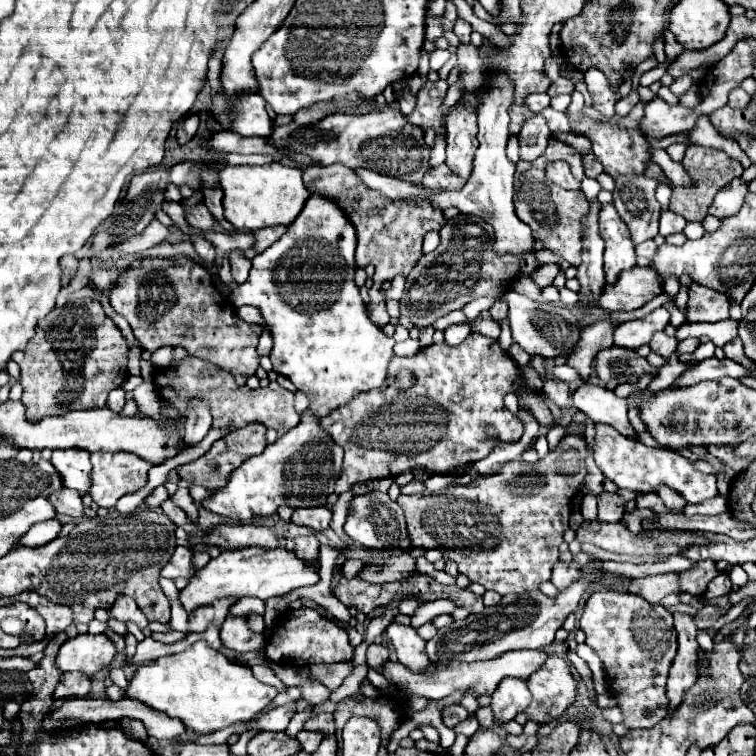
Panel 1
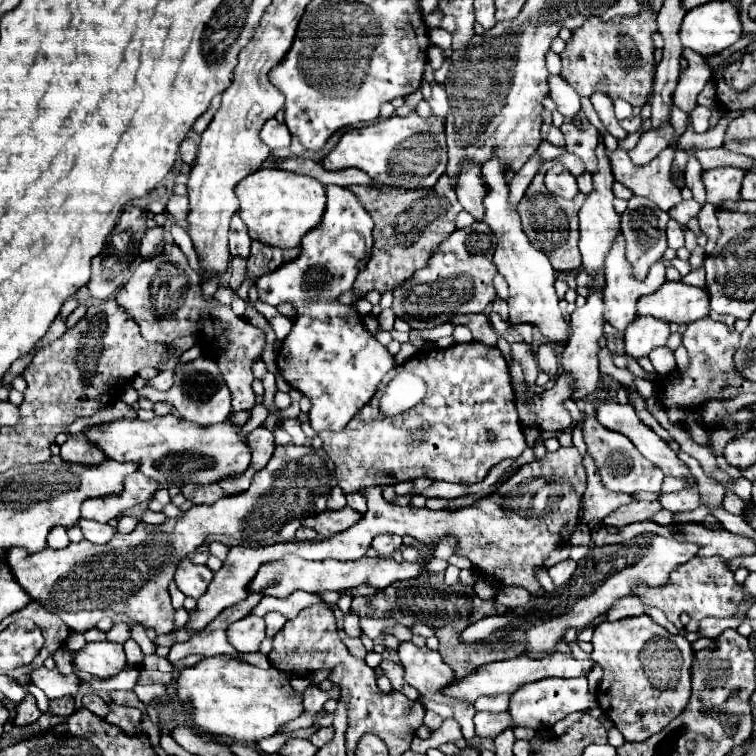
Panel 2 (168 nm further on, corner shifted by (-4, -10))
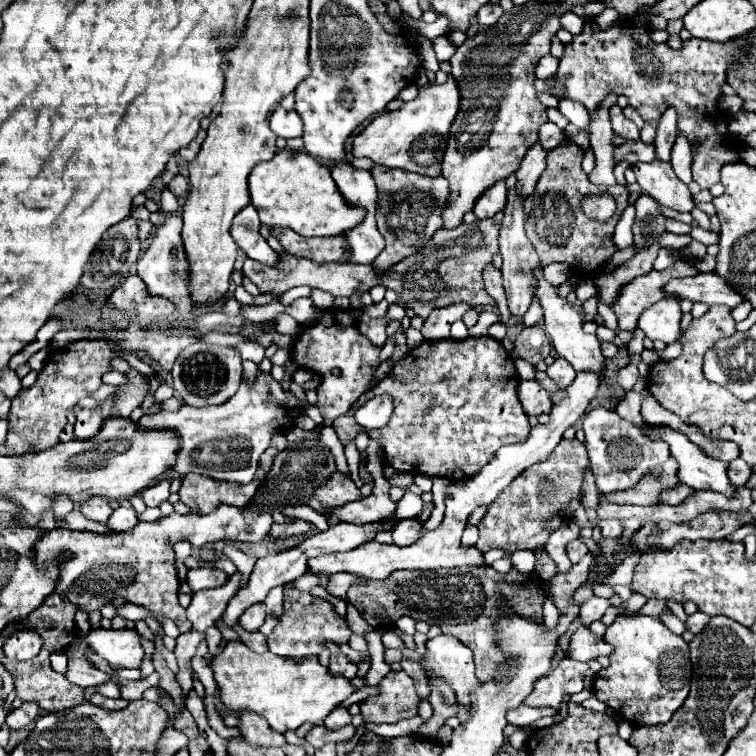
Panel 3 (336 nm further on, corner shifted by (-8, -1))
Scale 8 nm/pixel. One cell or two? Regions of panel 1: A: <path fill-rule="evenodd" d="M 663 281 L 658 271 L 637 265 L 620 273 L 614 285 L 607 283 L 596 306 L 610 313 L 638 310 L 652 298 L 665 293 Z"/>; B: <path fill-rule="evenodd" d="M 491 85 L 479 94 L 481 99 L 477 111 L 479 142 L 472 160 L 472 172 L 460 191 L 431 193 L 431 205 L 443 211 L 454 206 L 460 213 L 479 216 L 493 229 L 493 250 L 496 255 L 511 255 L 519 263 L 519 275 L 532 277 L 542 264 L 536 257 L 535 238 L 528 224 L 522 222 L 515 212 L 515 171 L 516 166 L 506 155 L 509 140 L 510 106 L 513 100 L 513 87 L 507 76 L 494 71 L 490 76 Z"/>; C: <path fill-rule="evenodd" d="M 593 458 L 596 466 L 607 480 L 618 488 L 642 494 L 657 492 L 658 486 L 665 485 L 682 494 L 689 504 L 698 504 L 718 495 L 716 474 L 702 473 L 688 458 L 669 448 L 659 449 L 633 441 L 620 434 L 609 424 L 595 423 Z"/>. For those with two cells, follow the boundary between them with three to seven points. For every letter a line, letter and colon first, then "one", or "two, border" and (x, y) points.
A: one
B: one
C: one

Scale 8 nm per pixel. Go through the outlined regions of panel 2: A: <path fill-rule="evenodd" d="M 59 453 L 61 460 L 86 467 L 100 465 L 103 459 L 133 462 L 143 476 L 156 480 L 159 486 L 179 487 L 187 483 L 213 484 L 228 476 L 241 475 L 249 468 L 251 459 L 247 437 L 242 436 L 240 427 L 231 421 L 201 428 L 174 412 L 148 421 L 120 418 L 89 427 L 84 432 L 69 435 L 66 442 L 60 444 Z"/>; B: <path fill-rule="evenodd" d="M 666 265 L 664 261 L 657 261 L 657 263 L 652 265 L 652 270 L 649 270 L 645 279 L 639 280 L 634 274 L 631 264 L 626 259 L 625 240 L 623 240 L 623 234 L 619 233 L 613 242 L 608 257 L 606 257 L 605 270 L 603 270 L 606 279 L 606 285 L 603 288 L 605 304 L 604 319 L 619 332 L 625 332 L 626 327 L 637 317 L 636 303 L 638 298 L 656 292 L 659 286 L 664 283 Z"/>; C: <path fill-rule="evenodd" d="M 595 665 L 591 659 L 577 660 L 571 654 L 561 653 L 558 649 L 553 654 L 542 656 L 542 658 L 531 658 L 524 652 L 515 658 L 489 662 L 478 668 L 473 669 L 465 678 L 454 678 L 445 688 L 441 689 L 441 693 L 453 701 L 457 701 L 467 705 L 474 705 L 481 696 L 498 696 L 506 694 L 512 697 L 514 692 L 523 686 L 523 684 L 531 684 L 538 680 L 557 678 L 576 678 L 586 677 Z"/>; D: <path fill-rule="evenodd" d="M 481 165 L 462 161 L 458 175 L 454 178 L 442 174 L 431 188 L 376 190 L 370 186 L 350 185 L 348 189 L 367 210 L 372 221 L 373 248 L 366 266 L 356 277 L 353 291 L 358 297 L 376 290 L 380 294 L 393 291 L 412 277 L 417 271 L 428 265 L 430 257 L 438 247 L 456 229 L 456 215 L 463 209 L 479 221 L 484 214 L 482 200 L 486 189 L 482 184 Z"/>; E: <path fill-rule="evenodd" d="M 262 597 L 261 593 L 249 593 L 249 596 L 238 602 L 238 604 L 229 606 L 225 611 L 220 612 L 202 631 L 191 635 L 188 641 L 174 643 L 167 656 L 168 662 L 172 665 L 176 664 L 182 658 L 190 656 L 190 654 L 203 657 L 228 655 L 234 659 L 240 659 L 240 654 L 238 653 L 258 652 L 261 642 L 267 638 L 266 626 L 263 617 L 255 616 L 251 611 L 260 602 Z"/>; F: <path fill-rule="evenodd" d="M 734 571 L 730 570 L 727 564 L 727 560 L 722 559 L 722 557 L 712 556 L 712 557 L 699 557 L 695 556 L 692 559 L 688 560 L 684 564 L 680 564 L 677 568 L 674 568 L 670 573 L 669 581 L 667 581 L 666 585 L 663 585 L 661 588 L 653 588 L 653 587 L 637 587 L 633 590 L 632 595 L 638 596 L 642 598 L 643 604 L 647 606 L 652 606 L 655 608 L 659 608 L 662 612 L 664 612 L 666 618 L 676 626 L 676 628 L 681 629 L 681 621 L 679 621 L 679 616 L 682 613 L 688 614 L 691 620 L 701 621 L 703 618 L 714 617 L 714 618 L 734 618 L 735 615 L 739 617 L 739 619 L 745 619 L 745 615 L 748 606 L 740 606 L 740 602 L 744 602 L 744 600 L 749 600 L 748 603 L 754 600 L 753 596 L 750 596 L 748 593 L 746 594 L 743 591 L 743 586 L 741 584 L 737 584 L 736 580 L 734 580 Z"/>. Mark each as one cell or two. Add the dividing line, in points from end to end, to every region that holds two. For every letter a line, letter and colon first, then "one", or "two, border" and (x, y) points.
A: two, border (84, 432), (84, 436), (101, 451), (104, 458)
B: one
C: one
D: two, border (454, 178), (452, 185), (456, 199), (463, 208)
E: two, border (250, 613), (248, 612), (240, 619), (234, 621), (226, 631), (227, 641), (239, 652)
F: one

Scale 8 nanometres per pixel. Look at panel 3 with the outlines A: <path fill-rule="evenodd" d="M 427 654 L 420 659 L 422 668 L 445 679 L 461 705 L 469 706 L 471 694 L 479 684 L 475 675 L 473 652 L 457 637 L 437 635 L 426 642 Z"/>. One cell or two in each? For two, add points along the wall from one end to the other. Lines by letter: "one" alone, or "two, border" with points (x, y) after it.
A: one

